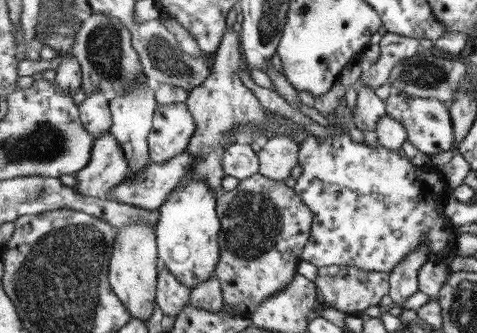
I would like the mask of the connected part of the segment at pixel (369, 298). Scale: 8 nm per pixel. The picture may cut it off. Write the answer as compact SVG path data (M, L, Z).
M333 264L333 267L318 268L317 274L314 282L324 308L336 308L355 315L367 310L369 306L377 306L388 301L391 277L389 272L365 271L355 266L341 267Z

